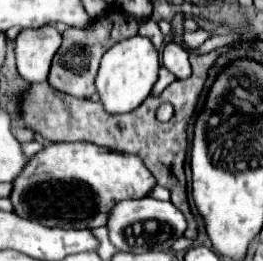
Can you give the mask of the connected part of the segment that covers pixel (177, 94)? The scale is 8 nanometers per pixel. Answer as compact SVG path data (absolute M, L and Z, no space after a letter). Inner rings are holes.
M215 49L211 53L191 57L193 73L187 79L177 79L173 81L159 97L147 97L137 111L125 113L125 115L109 115L103 111L99 101L89 101L89 99L75 99L69 95L63 95L55 89L49 87L49 83L39 83L31 85L31 89L25 95L23 101L23 111L25 111L25 123L29 129L35 133L43 135L47 141L89 141L113 151L123 151L123 153L133 153L143 159L147 169L155 175L157 183L167 187L171 191L171 203L175 203L177 209L181 209L187 217L187 231L185 237L195 239L197 237L197 223L195 217L189 209L187 203L187 181L185 181L185 151L187 151L187 121L193 115L195 101L203 89L207 69L213 65L213 61L227 49ZM169 101L175 107L175 115L167 123L159 123L155 119L155 109L163 103Z

